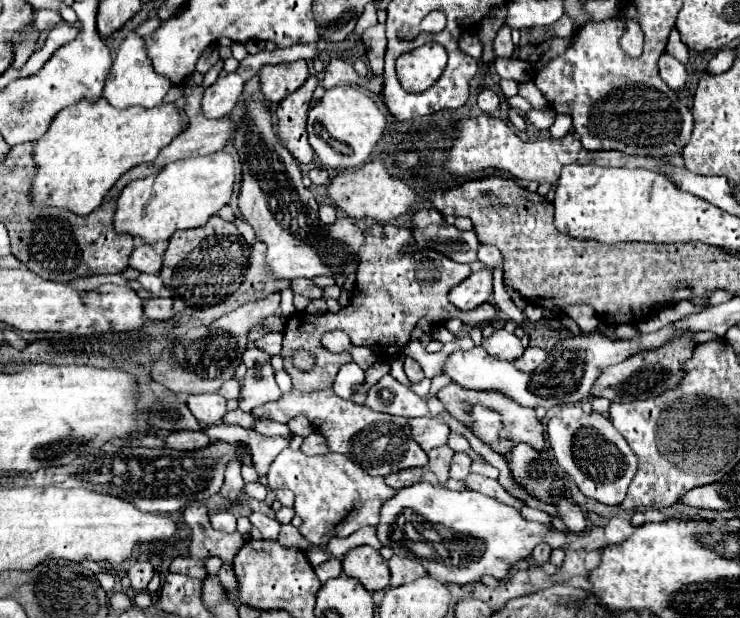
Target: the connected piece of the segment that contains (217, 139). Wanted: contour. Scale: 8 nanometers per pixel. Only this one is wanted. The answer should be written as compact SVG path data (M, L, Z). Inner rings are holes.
M219 60L205 75L202 82L202 87L197 87L194 91L190 91L190 89L184 89L184 95L188 97L188 103L186 103L186 107L184 107L184 111L186 111L186 115L188 115L188 119L190 119L190 125L188 125L188 129L180 135L180 137L176 137L168 147L164 147L162 149L162 153L160 153L160 157L156 159L156 161L152 161L152 163L140 163L140 165L136 165L136 167L132 167L130 171L126 171L118 181L116 181L116 185L108 191L108 195L106 195L106 201L108 201L108 197L118 197L120 195L120 191L132 181L132 179L138 179L138 177L146 177L146 175L150 175L150 173L154 173L154 171L158 171L160 167L164 167L166 163L172 163L172 161L178 161L178 159L186 159L186 157L194 157L194 155L208 155L208 153L214 153L214 151L218 151L218 149L224 149L224 145L232 139L232 135L234 135L234 121L230 119L230 117L220 117L220 119L208 119L204 113L202 113L202 107L200 107L200 97L203 97L203 93L207 87L216 82L219 77L220 71L223 69L223 60Z

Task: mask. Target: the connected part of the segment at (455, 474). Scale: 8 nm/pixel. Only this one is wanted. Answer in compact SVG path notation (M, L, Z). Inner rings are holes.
M456 453L452 459L452 467L450 467L450 477L452 479L466 479L466 475L470 473L470 457L464 453Z

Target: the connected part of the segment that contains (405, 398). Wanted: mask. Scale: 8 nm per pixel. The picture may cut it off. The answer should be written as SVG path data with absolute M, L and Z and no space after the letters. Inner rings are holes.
M384 375L376 385L368 389L364 405L392 415L404 417L424 417L428 415L426 401L414 395L406 385L400 385L394 377Z

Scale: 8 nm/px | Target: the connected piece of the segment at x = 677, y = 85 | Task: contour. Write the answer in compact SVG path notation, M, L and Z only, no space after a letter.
M662 55L660 61L658 61L658 69L660 69L660 77L666 81L666 85L672 89L672 91L680 91L686 83L686 69L680 61L676 61L674 57L670 55Z

